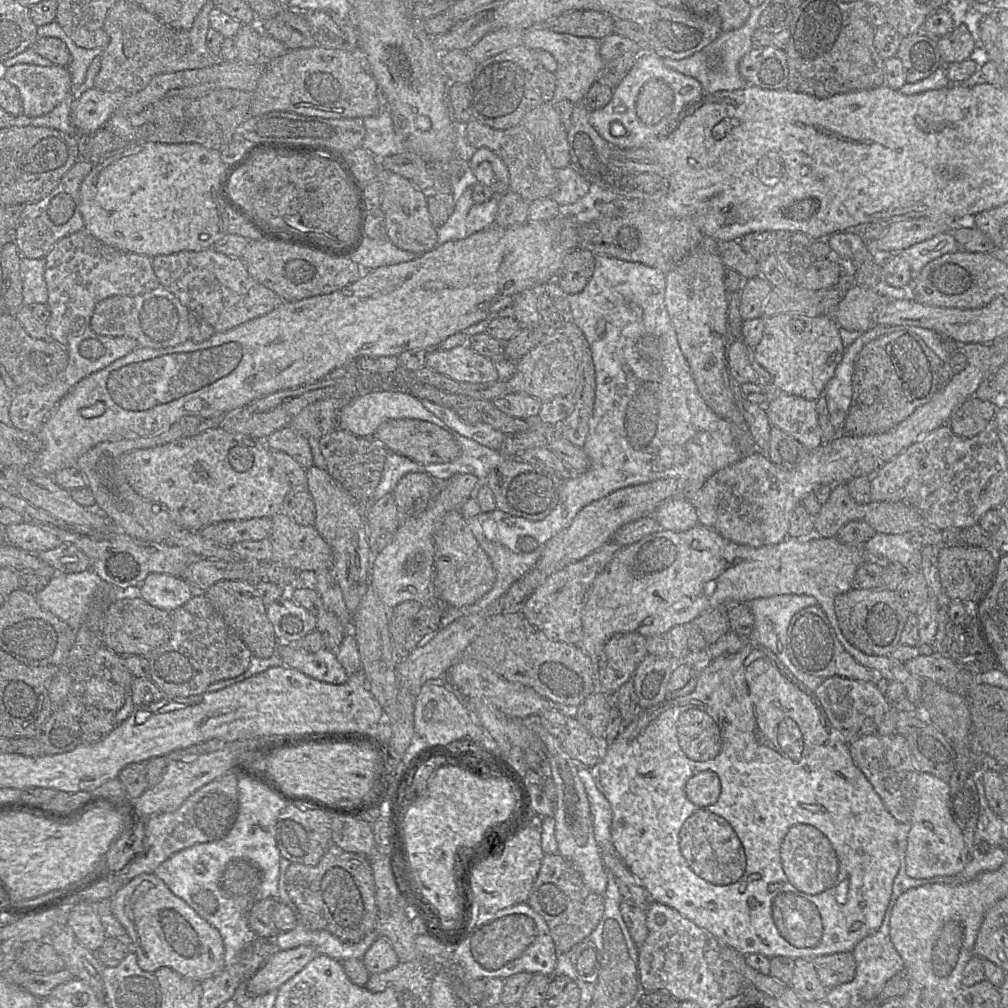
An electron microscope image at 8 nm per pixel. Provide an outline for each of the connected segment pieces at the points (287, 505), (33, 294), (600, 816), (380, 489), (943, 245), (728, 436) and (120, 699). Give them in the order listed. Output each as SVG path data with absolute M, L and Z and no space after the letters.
M292 487L283 500L281 512L302 526L314 526L315 504L306 488Z
M21 257L20 272L22 280L23 304L32 307L34 304L46 304L48 290L44 277L46 259Z
M579 767L578 776L587 793L593 818L594 835L600 846L611 842L612 811L610 804L599 790L593 770Z
M387 452L385 465L381 475L380 482L375 490L375 502L388 493L393 493L399 480L408 473L425 472L424 465L394 453Z
M942 233L901 250L899 256L908 262L913 274L916 275L934 259L958 250L960 246L953 234Z
M595 255L595 258L594 272L585 288L579 293L567 295L567 298L570 302L569 319L571 319L580 328L589 344L595 372L595 400L593 412L588 423L588 433L585 443L581 448L589 458L589 468L583 473L575 473L576 475L564 480L560 488L557 505L543 520L531 521L522 517L512 516L500 510L494 510L485 513L481 512L480 514L466 520L467 525L473 533L478 544L491 559L493 568L495 570L496 579L493 587L476 603L458 609L460 614L463 616L481 612L492 602L501 597L514 582L520 579L535 566L542 554L545 543L550 538L569 526L577 514L590 503L597 501L616 490L652 482L659 479L676 479L678 483L679 495L674 497L683 497L690 501L691 497L703 486L709 477L711 477L717 471L734 464L742 458L742 455L735 443L729 422L717 416L706 405L700 393L698 392L690 367L679 348L676 333L664 302L666 286L665 273L657 268L647 266L640 262L625 261L608 255Z
M92 676L85 682L85 692L81 699L85 706L116 712L125 703L126 689L113 681Z

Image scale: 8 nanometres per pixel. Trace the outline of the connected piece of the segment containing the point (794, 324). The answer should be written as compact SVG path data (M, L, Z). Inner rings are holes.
M783 313L765 319L763 335L752 349L754 360L769 374L781 392L816 401L845 353L839 326L830 315L808 317Z

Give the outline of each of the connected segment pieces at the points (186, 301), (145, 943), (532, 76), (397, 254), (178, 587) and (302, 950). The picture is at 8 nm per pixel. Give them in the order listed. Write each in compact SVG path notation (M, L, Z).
M213 248L158 255L151 263L160 285L176 296L188 311L201 316L216 333L261 317L284 302L249 274L241 258L227 256Z
M154 873L136 876L125 883L110 900L113 915L131 940L129 951L136 953L137 964L142 970L153 973L161 967L169 967L184 977L202 982L217 975L225 967L225 948L219 931L175 896Z
M523 44L510 47L479 63L468 83L471 120L493 129L505 130L522 123L525 115L537 106L552 101L555 91L555 75L536 59L535 52Z
M366 236L350 259L363 268L363 277L364 273L375 268L408 262L421 255L399 249L389 239L375 240Z
M151 573L141 584L140 595L151 606L173 612L193 597L193 587L181 577Z
M301 945L279 950L246 981L246 990L252 995L263 995L278 988L302 970L318 953L312 946Z

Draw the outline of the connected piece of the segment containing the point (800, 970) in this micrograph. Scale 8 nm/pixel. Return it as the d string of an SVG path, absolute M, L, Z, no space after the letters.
M795 959L791 988L802 1001L822 1001L827 990L821 983L811 960Z

